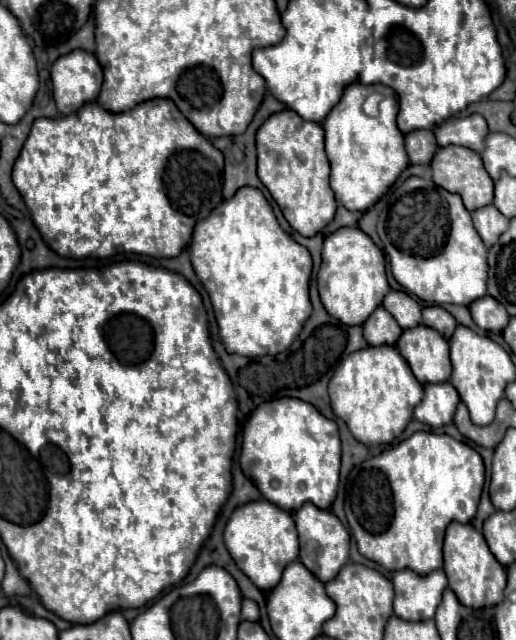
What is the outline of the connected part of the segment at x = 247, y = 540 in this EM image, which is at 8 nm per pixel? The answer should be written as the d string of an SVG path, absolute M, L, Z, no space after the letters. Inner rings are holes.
M268 500L238 506L224 528L224 542L238 568L264 592L272 590L286 564L298 558L298 532L292 514Z

